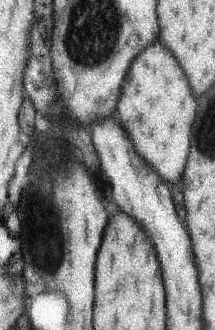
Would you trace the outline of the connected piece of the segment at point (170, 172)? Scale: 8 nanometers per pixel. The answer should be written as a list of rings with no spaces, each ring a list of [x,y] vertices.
[[[160,43],[150,45],[150,49],[144,49],[144,53],[132,61],[128,81],[124,81],[124,97],[120,97],[120,109],[116,109],[114,117],[120,117],[135,149],[155,167],[156,173],[168,181],[168,185],[176,185],[188,157],[196,101],[180,65]]]

